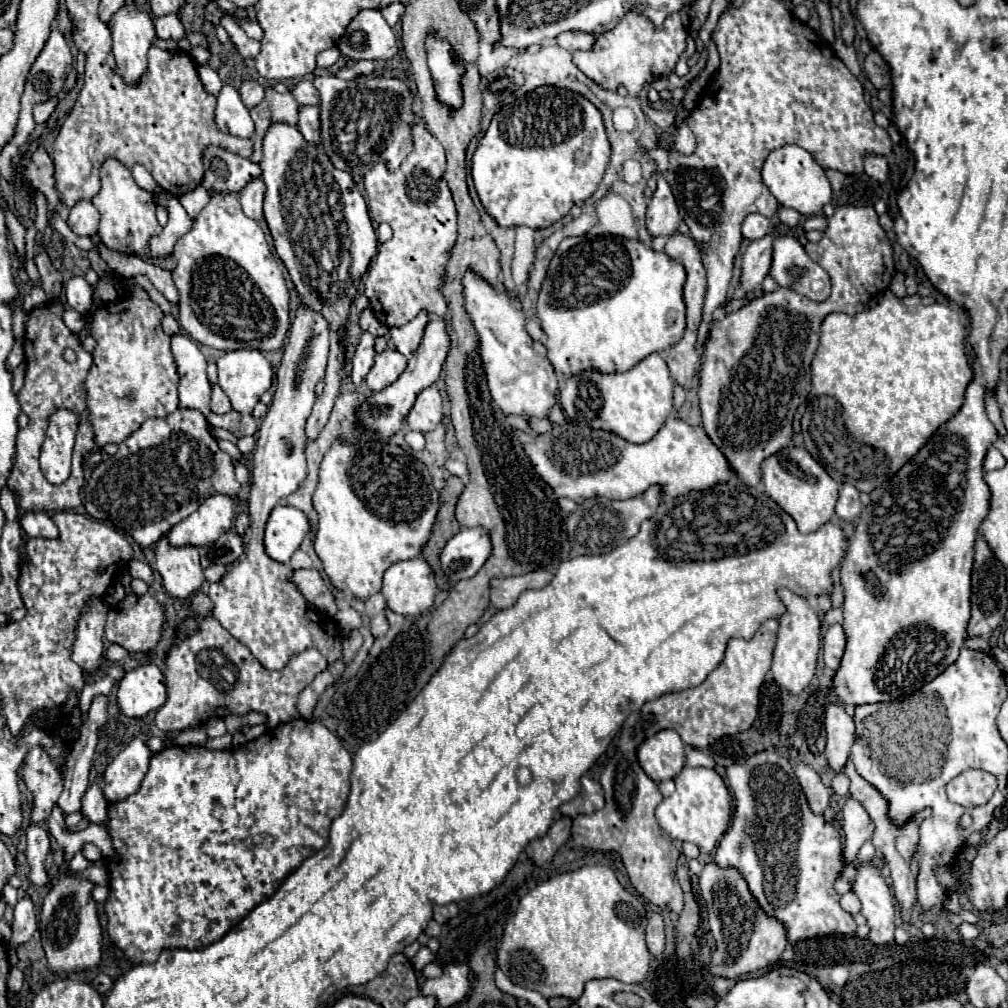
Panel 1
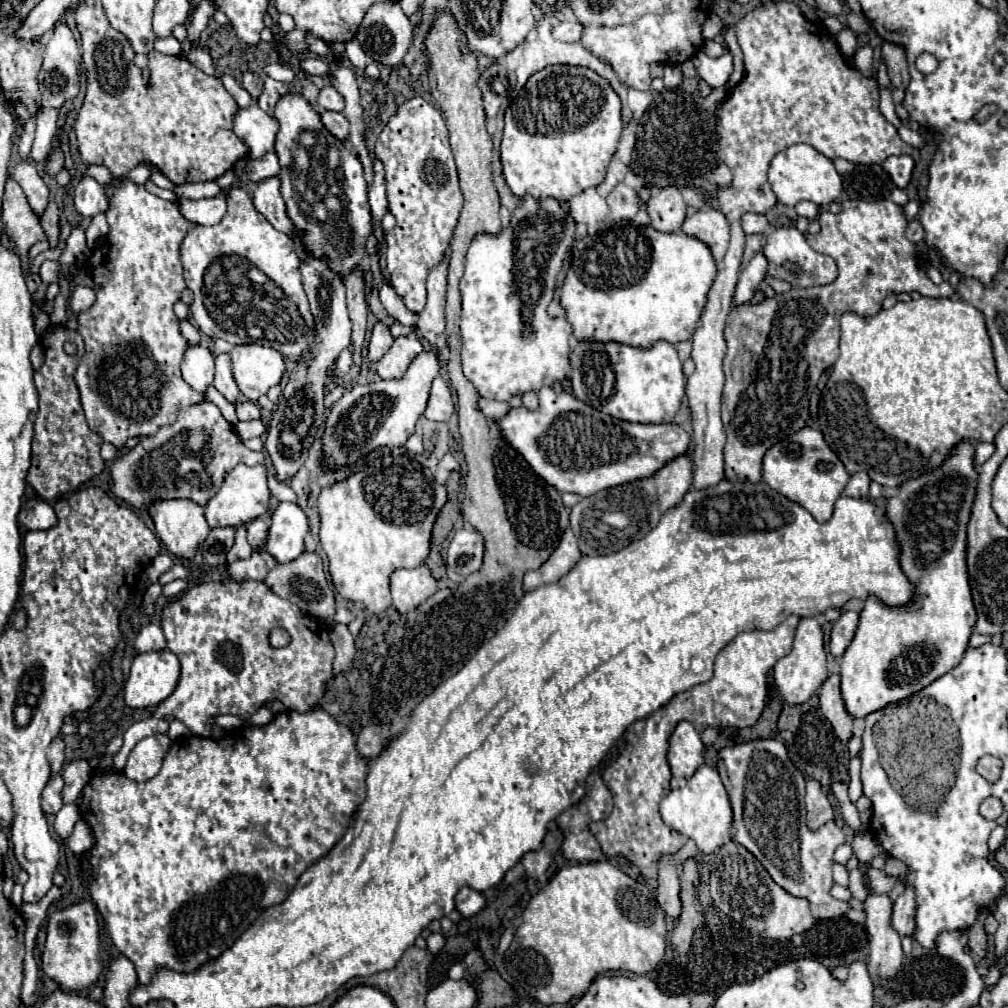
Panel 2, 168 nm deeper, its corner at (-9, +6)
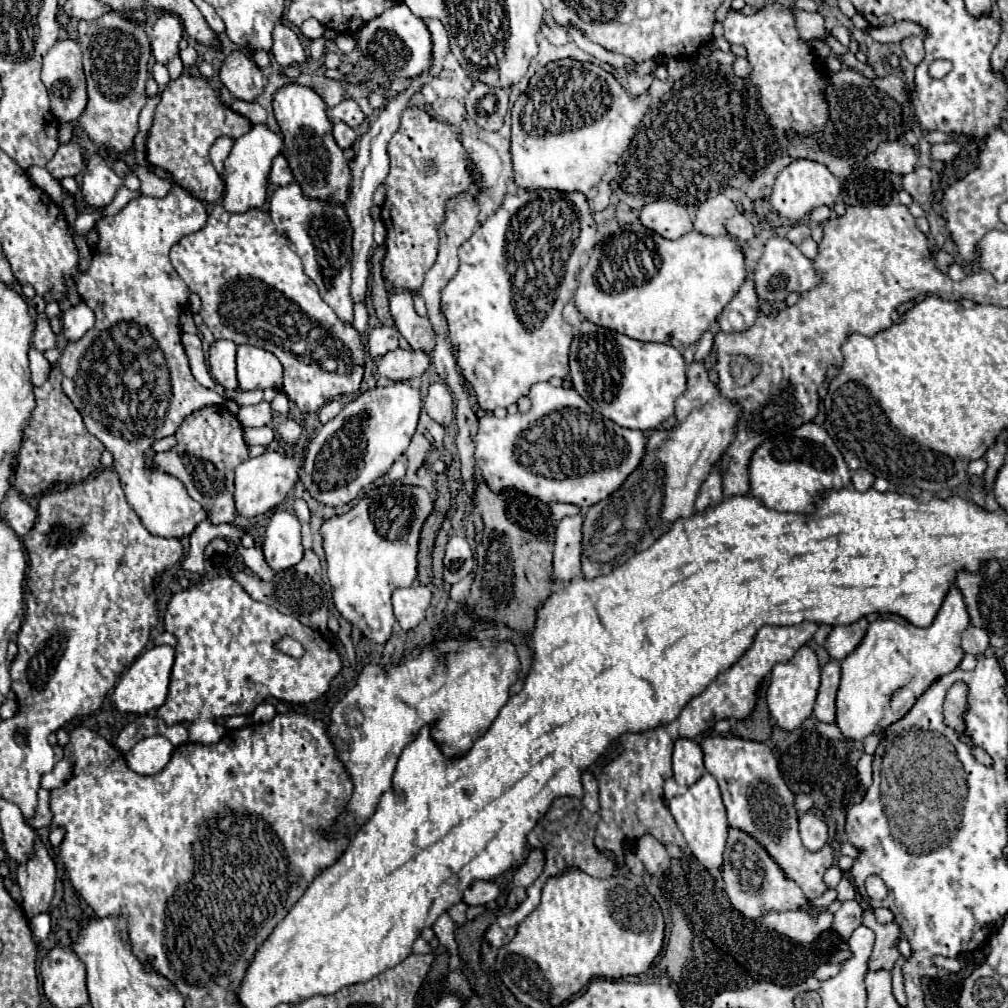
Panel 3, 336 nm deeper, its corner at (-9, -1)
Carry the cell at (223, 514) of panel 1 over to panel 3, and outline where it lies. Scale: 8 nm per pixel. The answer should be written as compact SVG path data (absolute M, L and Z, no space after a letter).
M295 449L265 451L263 455L241 463L235 469L235 505L237 505L237 515L255 517L255 515L267 513L275 505L283 503L287 493L299 481L299 473L297 473L299 471L299 463L301 463L301 459L295 453Z

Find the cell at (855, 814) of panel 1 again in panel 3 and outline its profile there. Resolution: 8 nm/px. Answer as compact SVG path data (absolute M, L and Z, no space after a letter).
M833 865L833 867L829 867L829 869L827 869L827 873L825 873L823 881L825 881L825 885L827 885L829 889L835 889L835 887L837 887L837 883L841 881L841 877L843 877L843 871L841 871L837 865Z

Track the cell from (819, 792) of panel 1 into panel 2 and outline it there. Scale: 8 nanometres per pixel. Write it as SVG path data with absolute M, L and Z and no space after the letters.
M807 778L805 804L807 804L807 822L811 828L819 828L825 822L833 820L833 808L829 804L827 792L815 778Z

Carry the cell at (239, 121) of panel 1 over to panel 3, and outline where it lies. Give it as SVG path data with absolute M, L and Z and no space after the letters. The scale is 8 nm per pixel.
M253 125L249 133L239 137L225 159L225 209L229 213L245 213L253 207L261 207L267 201L269 171L273 159L281 153L283 139L267 125Z

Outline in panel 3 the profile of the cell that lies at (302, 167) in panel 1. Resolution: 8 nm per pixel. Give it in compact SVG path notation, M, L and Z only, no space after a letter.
M289 83L277 89L277 93L273 95L273 111L285 137L283 155L287 157L289 167L293 169L295 181L305 189L305 195L313 199L345 203L351 185L349 159L333 139L333 125L325 113L327 105L323 97L311 87Z

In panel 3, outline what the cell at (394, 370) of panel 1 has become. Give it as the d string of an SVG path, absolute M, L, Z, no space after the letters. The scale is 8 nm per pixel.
M397 347L381 357L377 371L381 377L389 381L405 381L413 377L421 377L429 367L429 357L421 351L405 351Z

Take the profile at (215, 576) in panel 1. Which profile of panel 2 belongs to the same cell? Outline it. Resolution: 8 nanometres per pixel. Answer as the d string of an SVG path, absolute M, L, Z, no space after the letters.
M239 526L237 528L237 534L235 534L235 546L233 550L229 550L227 554L227 564L233 564L235 560L243 560L243 558L249 558L251 556L251 546L245 538L245 526Z

